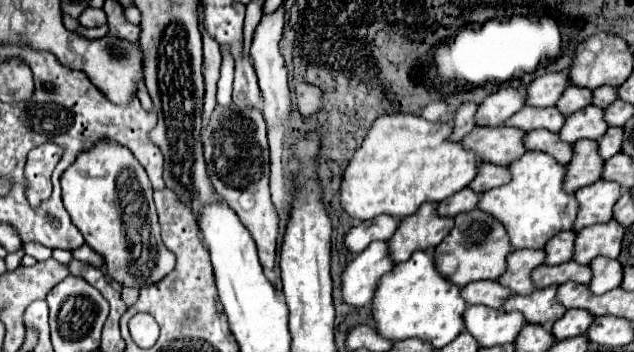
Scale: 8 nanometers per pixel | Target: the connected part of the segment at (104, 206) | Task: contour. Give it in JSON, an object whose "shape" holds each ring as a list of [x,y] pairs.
{"shape":[[[100,140],[96,148],[82,152],[76,162],[62,174],[62,200],[74,226],[82,232],[86,244],[104,258],[106,272],[112,280],[120,282],[124,288],[130,286],[150,286],[162,280],[174,268],[174,256],[168,252],[160,238],[160,224],[152,200],[152,184],[140,162],[128,152],[108,140]]]}

